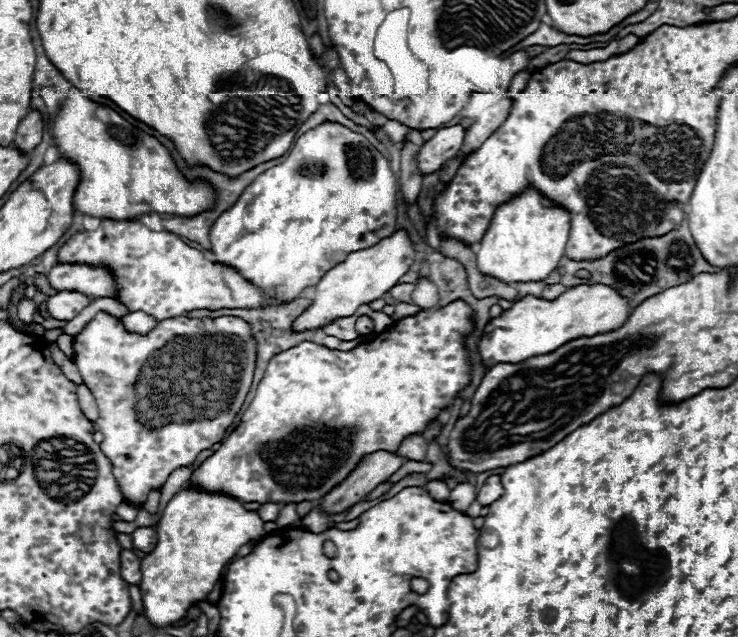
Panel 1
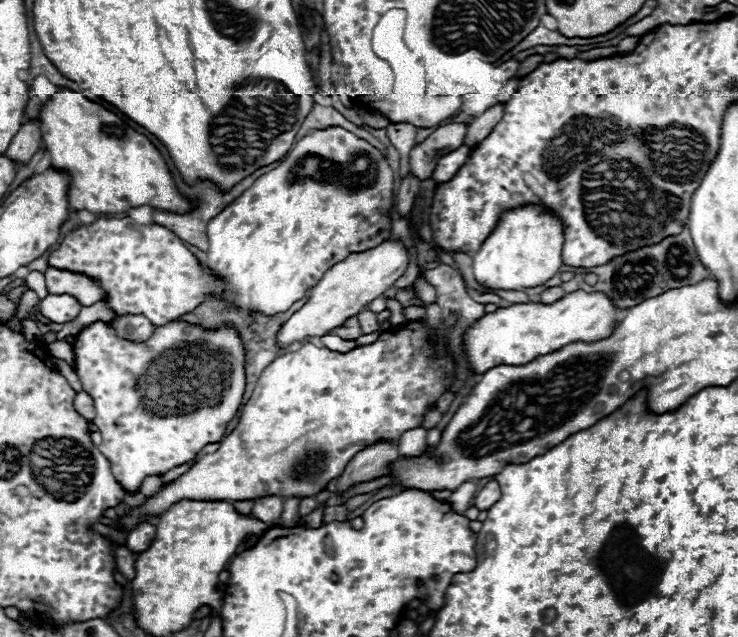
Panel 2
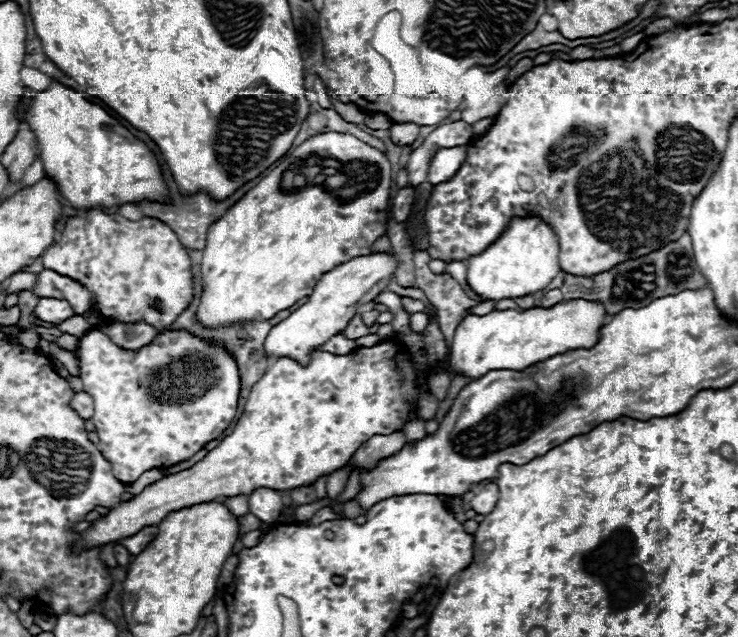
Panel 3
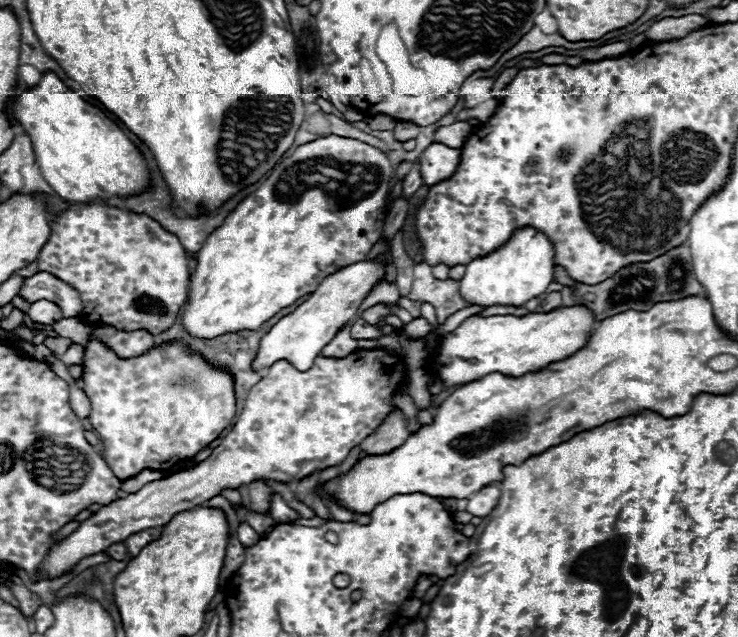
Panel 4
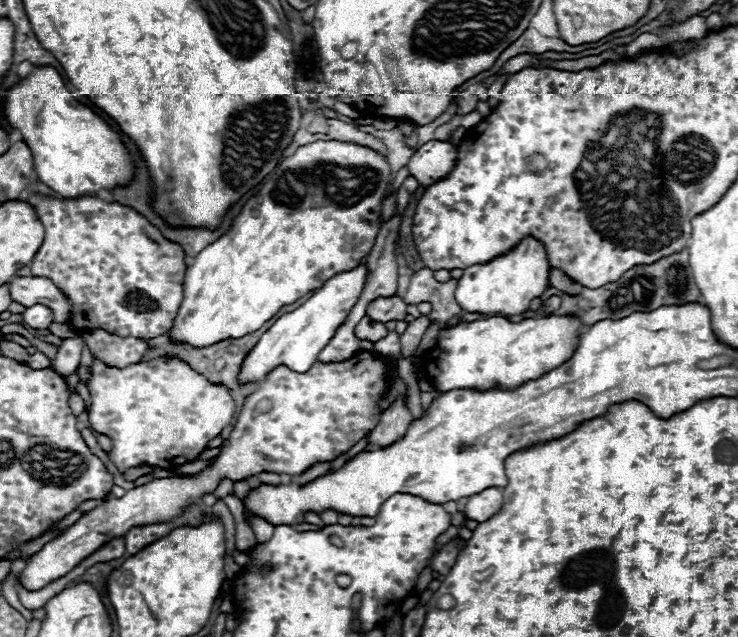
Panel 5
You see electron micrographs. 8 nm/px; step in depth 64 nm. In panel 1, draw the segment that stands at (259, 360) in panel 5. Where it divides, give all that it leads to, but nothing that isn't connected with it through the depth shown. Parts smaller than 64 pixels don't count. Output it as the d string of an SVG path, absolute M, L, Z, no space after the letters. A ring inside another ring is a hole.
M404 230L394 232L390 238L384 238L382 242L378 242L366 250L348 254L348 258L344 262L340 262L338 266L328 270L324 274L324 278L316 284L312 304L292 322L292 330L304 332L304 330L324 328L338 318L352 316L358 310L358 306L368 304L376 298L382 298L390 288L396 286L400 276L406 274L406 270L412 264L412 258L414 258L414 248Z

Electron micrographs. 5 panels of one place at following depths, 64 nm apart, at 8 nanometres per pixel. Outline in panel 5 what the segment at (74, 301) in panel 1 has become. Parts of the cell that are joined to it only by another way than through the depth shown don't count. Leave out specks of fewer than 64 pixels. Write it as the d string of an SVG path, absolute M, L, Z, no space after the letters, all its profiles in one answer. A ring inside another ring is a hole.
M34 304L26 308L26 312L22 314L22 322L34 330L42 330L52 324L52 312L42 304Z

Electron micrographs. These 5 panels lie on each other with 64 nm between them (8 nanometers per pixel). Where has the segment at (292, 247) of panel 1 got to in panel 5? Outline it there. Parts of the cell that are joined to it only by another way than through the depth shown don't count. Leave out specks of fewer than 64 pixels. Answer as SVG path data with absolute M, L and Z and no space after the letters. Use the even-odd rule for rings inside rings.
M324 140L300 146L290 158L276 166L262 190L244 204L228 234L206 246L206 250L194 258L194 264L188 266L184 300L168 330L170 340L190 344L192 348L206 348L228 338L242 338L258 330L282 306L320 288L332 276L354 270L360 258L374 246L380 230L380 206L390 182L392 172L386 158L370 148Z

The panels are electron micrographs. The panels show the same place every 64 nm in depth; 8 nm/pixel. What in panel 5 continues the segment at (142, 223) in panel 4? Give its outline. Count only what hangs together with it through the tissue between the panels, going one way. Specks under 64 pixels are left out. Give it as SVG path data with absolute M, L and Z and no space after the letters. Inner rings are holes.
M24 192L22 202L28 202L44 226L44 240L32 258L32 276L50 278L62 294L72 302L70 324L82 332L106 330L120 338L134 336L142 340L156 338L170 330L176 312L184 300L184 250L166 240L146 218L136 210L118 202L104 202L98 196L80 198L46 198L42 194Z

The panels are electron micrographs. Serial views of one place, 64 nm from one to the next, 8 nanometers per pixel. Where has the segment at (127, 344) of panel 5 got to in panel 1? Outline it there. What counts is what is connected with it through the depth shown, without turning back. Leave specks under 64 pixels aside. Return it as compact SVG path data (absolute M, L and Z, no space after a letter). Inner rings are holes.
M140 310L140 312L126 314L122 318L122 324L124 324L124 330L130 334L148 334L156 326L156 320Z

